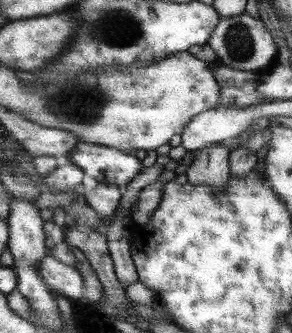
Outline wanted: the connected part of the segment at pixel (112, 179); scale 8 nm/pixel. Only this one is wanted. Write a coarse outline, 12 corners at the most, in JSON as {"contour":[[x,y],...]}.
{"contour":[[78,141],[67,160],[96,182],[126,185],[133,153]]}

